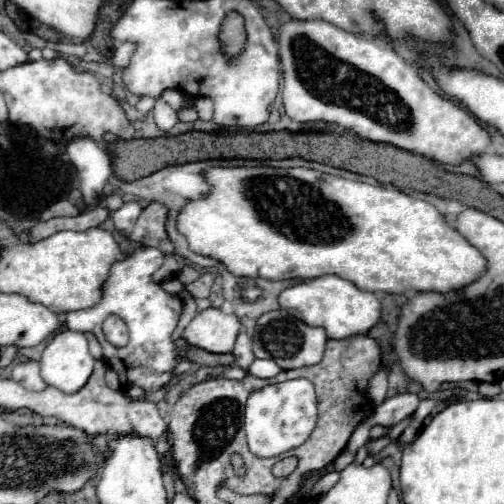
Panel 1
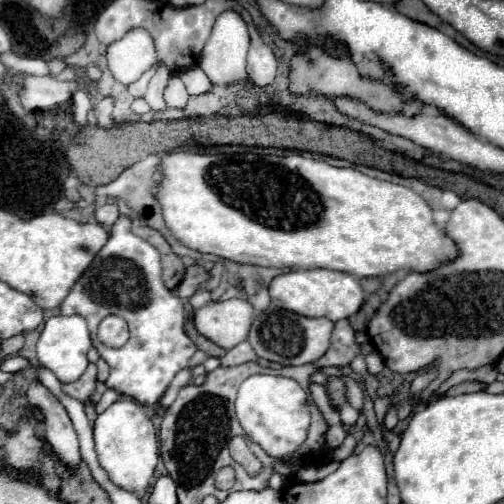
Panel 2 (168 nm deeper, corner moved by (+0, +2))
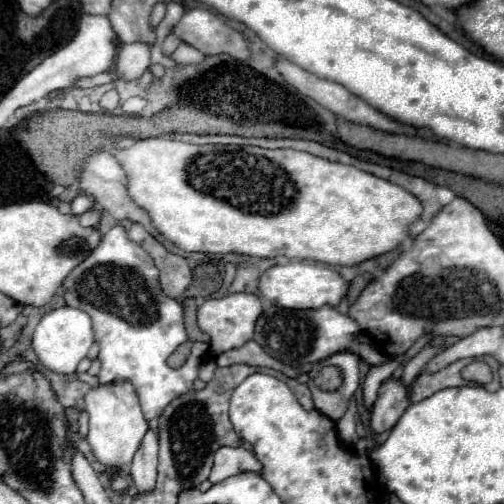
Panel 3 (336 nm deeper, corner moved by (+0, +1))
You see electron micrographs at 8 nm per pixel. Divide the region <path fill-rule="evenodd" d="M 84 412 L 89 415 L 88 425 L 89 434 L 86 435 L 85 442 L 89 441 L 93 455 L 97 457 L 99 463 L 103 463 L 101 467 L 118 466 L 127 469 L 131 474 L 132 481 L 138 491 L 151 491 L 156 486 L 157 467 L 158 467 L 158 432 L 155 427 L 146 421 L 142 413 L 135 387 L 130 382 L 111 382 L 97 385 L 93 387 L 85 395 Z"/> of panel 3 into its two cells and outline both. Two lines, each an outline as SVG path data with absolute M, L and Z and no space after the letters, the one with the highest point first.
M130 382L100 384L93 387L84 400L84 412L89 415L89 434L84 441L89 441L91 451L97 461L103 463L103 469L114 466L127 469L141 446L146 431L152 427L142 413L135 387Z
M152 426L146 431L141 446L137 449L132 463L127 467L127 472L131 474L138 491L151 491L156 486L158 449L158 432Z

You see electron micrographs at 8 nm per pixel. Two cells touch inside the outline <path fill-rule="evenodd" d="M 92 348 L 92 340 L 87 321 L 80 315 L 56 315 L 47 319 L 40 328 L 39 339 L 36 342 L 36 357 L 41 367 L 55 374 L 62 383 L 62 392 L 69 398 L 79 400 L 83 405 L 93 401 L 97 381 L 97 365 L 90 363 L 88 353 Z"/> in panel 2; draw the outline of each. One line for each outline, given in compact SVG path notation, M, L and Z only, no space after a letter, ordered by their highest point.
M56 315L47 319L40 328L39 339L36 342L36 357L41 367L55 374L62 385L76 382L87 370L90 362L88 353L92 348L92 340L87 321L80 315Z
M90 363L87 366L87 370L81 375L81 378L76 382L70 382L70 384L62 385L62 392L69 398L79 400L83 405L93 401L93 392L95 392L95 386L99 387L100 384L97 381L97 365L96 363Z

